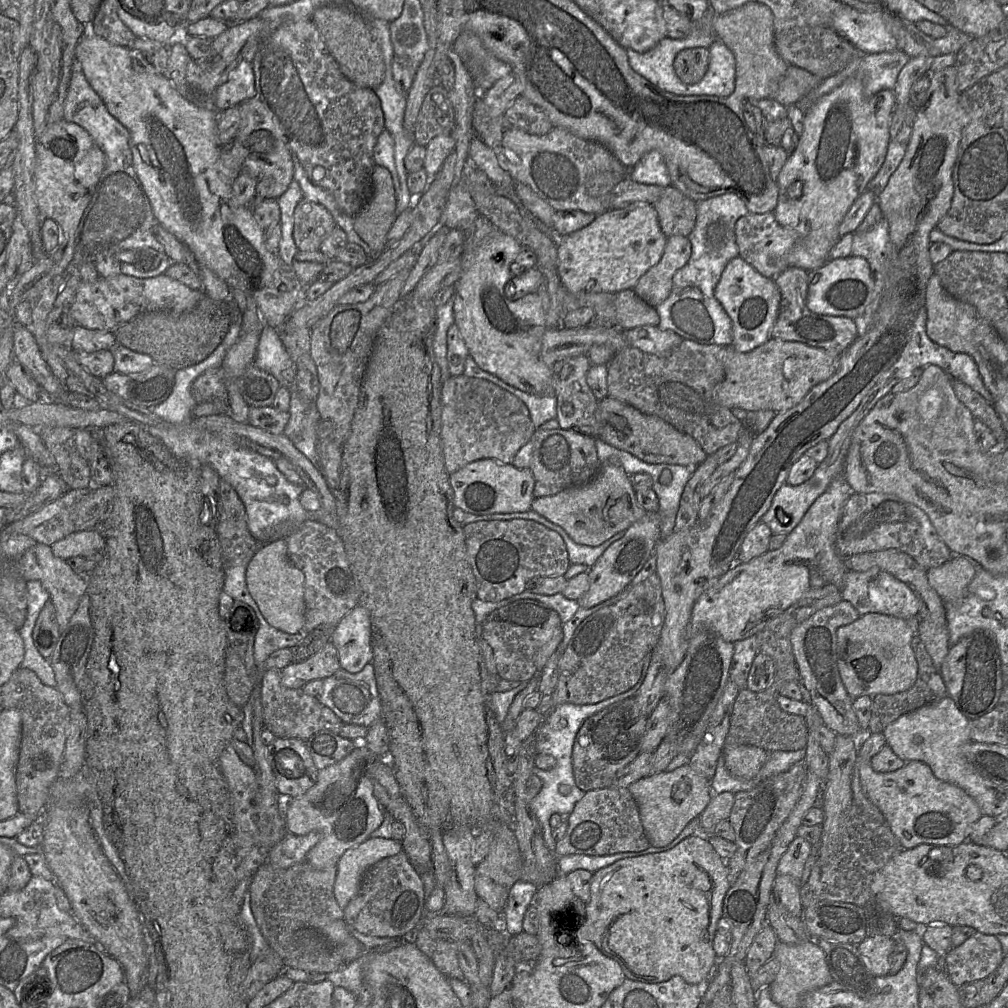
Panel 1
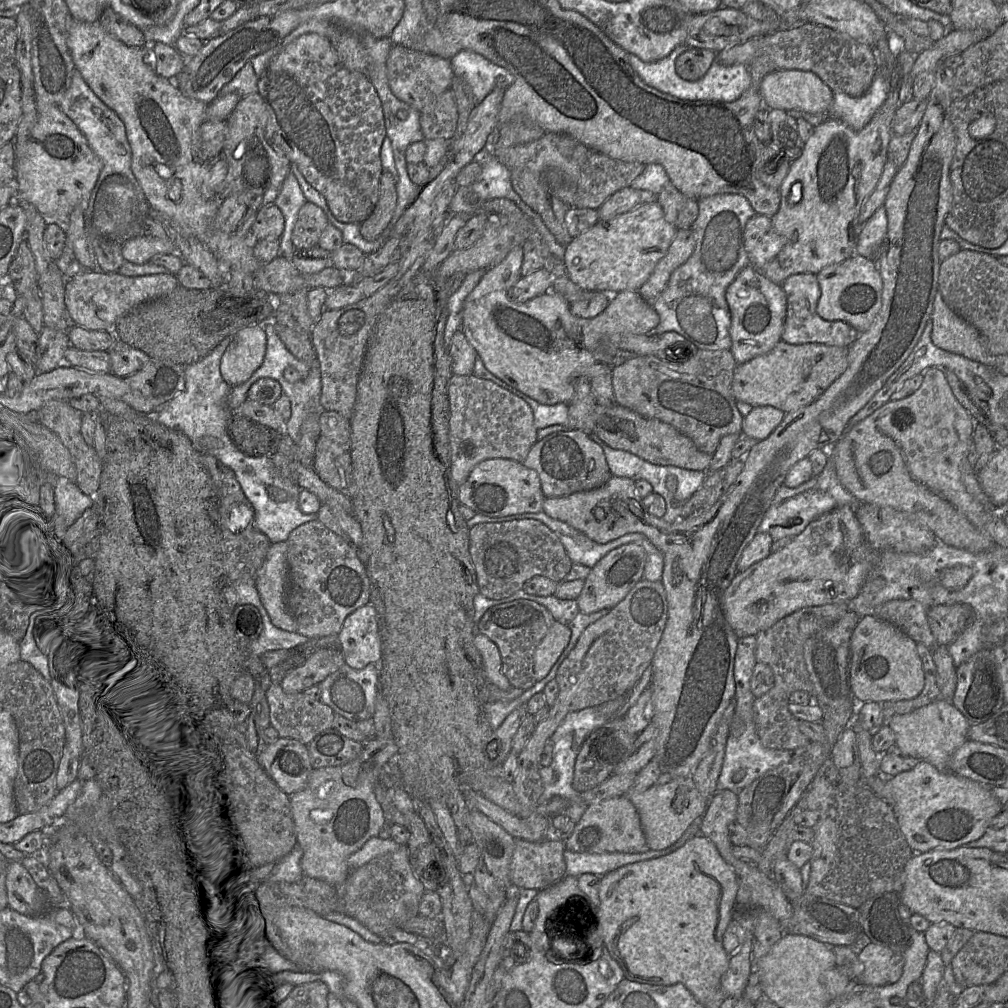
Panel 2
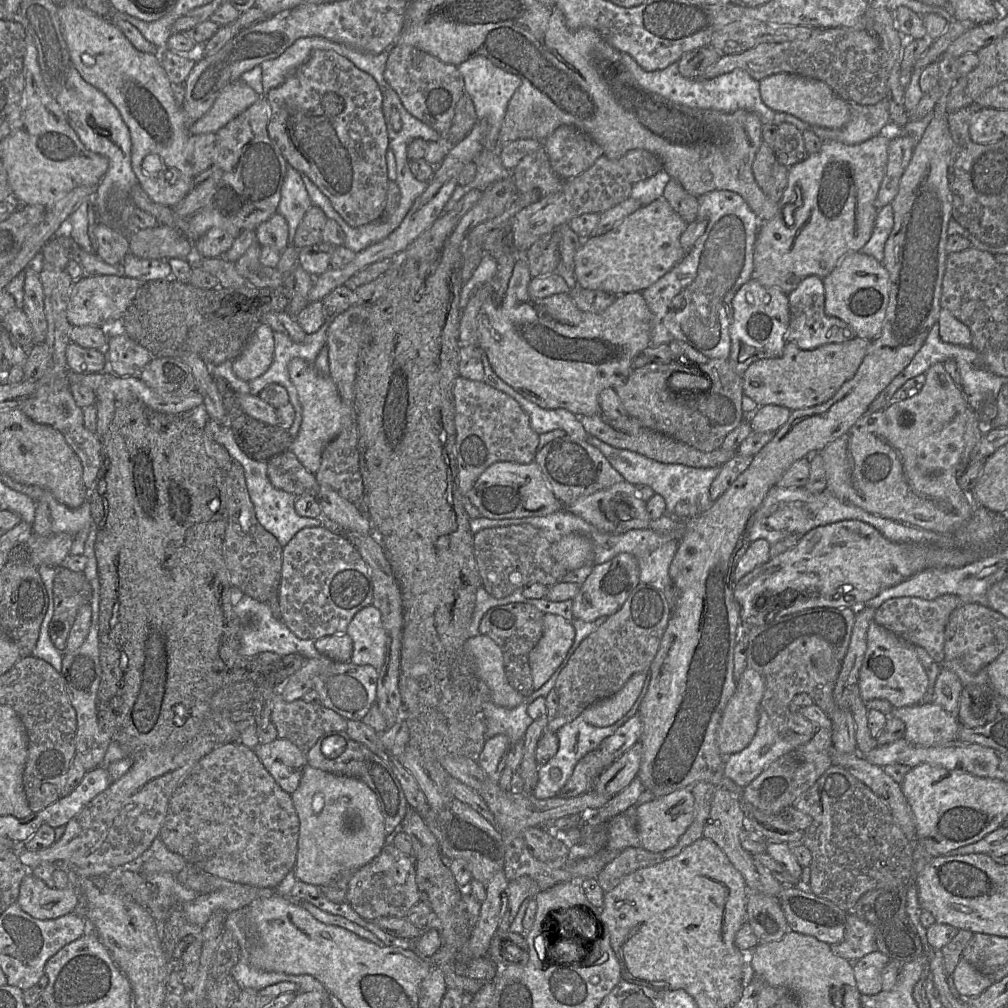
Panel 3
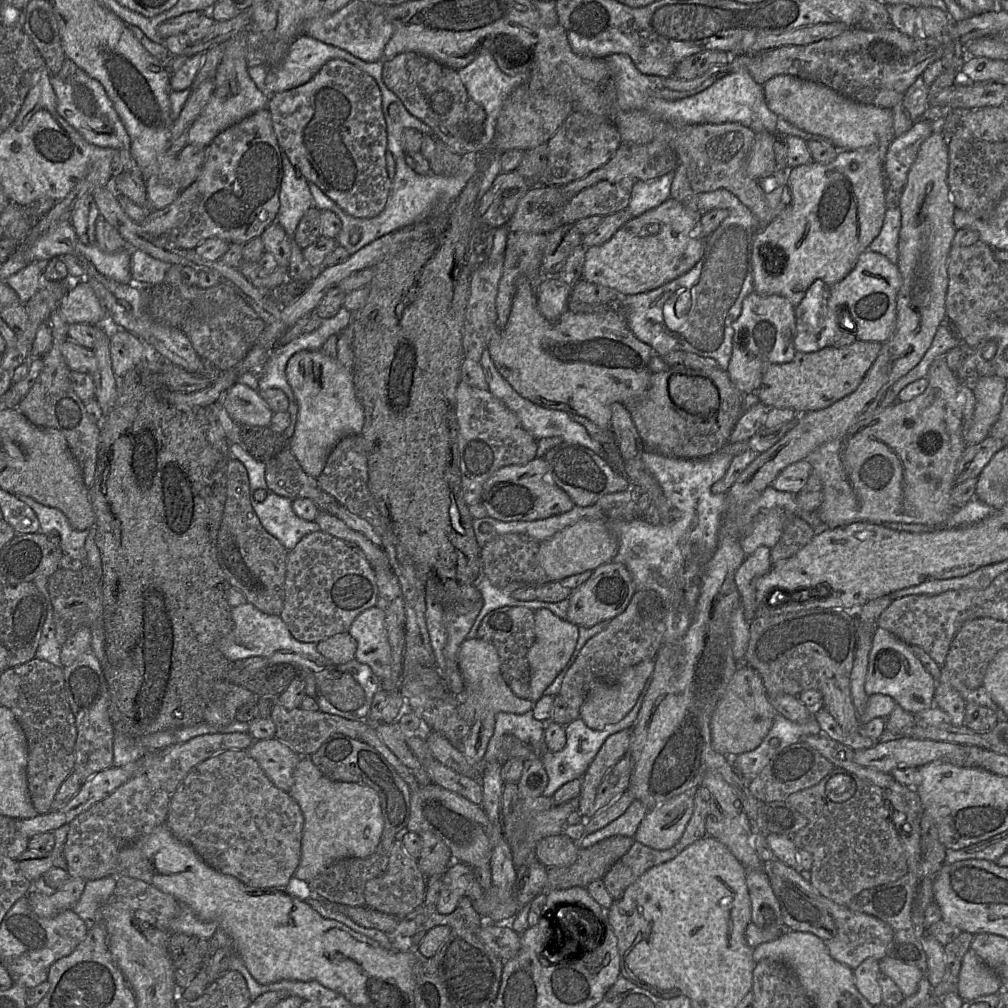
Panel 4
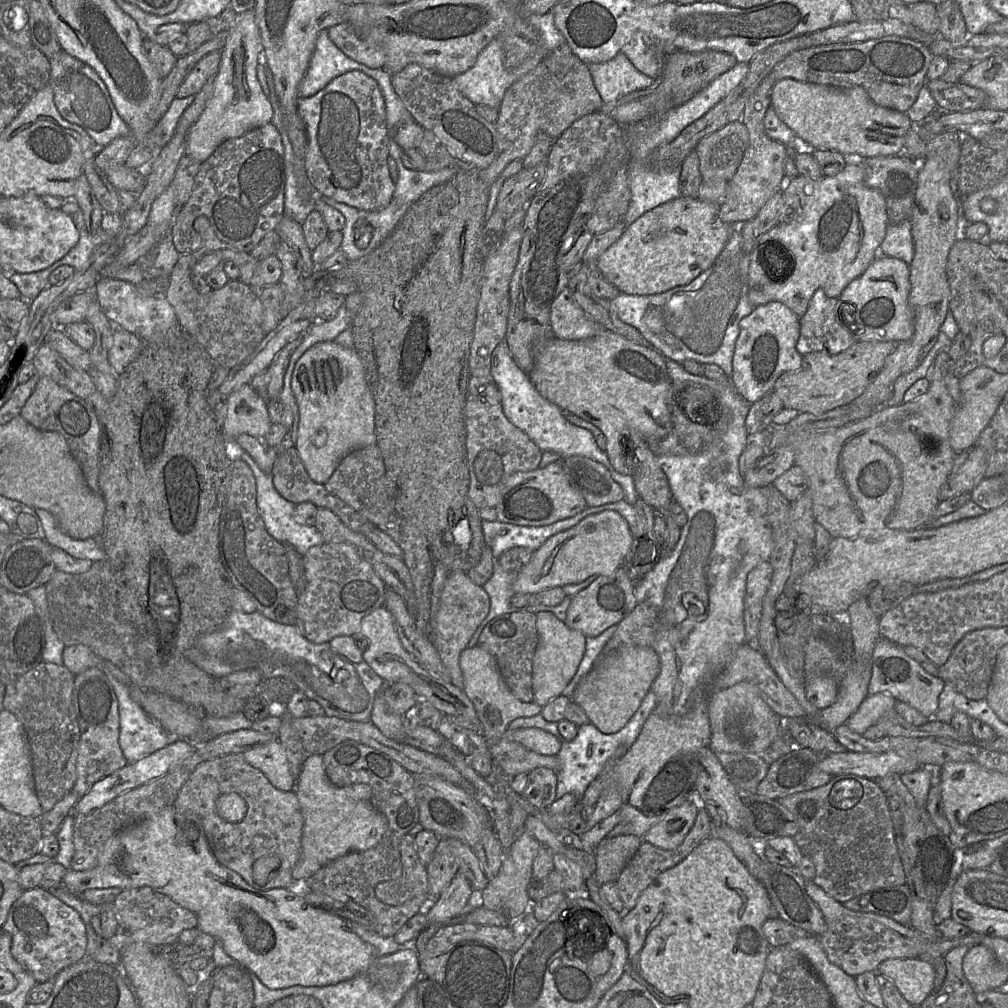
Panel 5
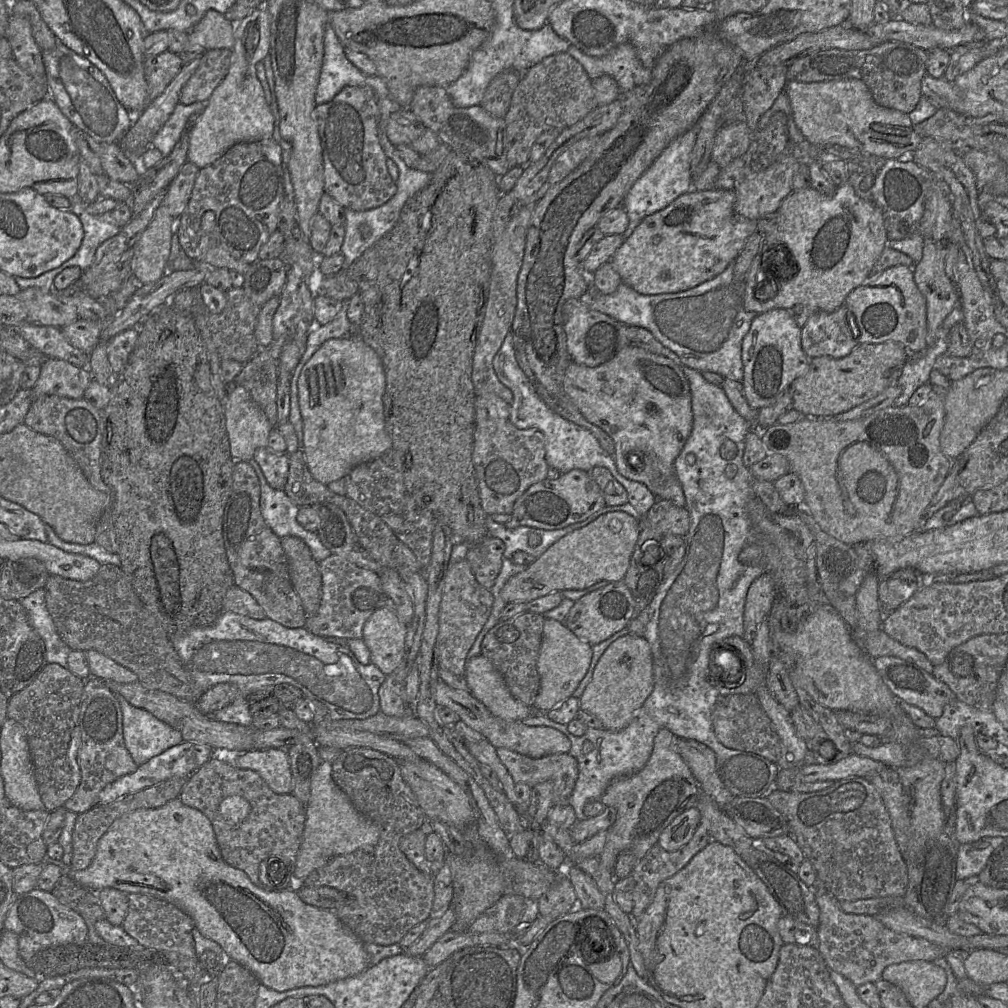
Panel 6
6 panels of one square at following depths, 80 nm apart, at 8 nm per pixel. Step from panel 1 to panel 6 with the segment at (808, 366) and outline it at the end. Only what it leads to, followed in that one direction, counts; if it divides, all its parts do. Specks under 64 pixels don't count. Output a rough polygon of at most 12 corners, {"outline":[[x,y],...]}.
{"outline":[[859,343],[815,357],[795,379],[793,408],[832,417],[896,385],[900,343]]}

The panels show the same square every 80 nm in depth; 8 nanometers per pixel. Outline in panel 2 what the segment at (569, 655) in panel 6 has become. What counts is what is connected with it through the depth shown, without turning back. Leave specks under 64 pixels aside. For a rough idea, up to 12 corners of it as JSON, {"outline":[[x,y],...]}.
{"outline":[[555,621],[534,652],[536,682],[567,647],[571,630]]}

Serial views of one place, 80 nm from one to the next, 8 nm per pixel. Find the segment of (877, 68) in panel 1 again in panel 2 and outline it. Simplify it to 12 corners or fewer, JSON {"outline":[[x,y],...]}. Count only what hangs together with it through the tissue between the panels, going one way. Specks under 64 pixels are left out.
{"outline":[[877,71],[860,97],[835,95],[830,115],[854,130],[873,118],[892,90]]}

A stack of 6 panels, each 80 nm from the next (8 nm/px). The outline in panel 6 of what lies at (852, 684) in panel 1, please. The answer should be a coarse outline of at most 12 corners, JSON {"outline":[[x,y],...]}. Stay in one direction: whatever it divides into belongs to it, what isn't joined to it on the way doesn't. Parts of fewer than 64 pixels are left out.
{"outline":[[873,659],[897,699],[934,719],[957,699],[944,682],[912,662]]}

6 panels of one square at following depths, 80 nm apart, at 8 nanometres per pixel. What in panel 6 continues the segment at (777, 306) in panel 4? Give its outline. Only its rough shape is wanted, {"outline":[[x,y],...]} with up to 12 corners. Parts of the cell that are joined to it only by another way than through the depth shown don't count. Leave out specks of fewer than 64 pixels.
{"outline":[[786,309],[753,319],[742,342],[752,408],[774,405],[809,369]]}

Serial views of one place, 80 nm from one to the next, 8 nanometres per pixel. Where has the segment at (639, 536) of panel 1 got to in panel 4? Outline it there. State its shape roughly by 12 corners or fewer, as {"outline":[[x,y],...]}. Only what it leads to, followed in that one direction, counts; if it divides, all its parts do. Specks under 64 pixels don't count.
{"outline":[[623,563],[601,565],[572,590],[567,621],[592,627],[635,593]]}

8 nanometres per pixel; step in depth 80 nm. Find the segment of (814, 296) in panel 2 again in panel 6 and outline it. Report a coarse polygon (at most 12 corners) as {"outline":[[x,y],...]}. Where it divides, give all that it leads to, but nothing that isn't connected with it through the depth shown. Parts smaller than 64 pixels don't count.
{"outline":[[842,305],[802,327],[806,355],[842,358],[859,344]]}

